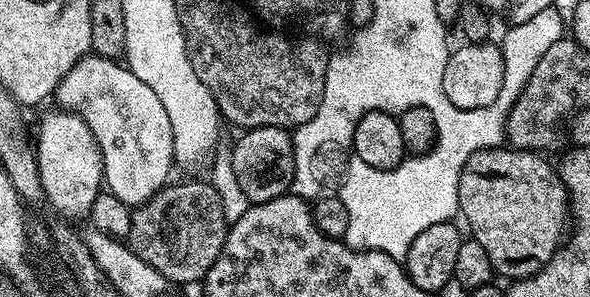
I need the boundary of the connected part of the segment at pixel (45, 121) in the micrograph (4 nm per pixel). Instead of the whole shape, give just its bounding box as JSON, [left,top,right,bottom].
[34,109,103,219]

